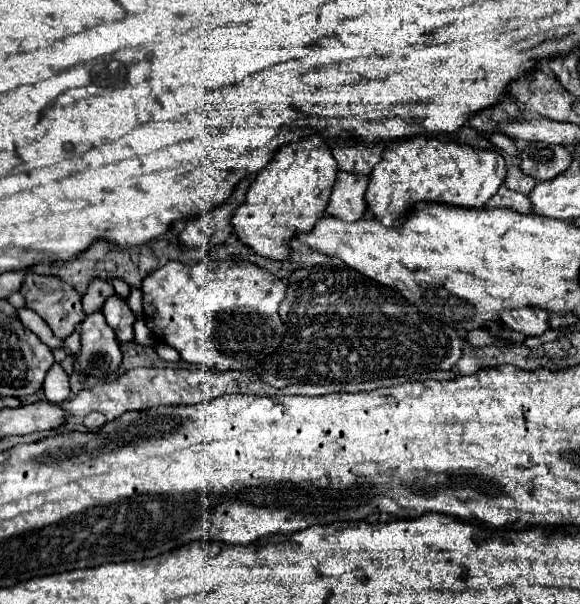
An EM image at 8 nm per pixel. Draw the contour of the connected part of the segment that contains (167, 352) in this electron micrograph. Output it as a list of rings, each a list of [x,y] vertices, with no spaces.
[[[160,344],[156,352],[158,352],[158,356],[160,356],[162,360],[166,360],[166,362],[178,362],[178,360],[180,360],[180,354],[178,354],[172,346],[168,346],[168,344]]]

